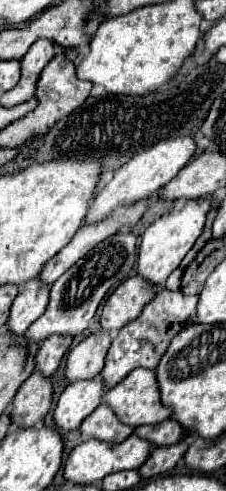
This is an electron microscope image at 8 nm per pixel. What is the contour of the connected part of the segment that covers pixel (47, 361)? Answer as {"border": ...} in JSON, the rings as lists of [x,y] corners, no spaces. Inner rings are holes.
{"border":[[[51,335],[47,341],[43,341],[35,355],[35,371],[43,373],[43,377],[51,377],[53,371],[59,367],[65,351],[71,347],[71,343],[73,337],[61,337],[61,335]]]}

